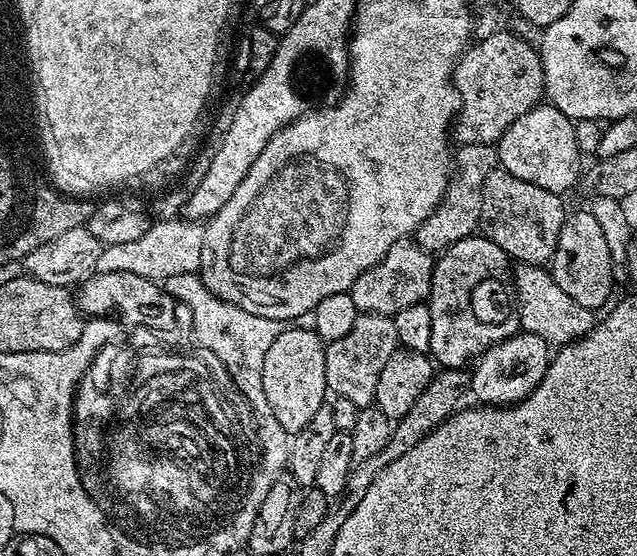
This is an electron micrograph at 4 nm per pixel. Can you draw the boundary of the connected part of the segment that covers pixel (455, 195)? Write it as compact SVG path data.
M469 144L460 145L458 149L453 154L455 167L451 180L438 208L418 226L413 235L416 244L428 252L442 252L448 246L457 244L457 240L472 237L480 229L483 181L488 172L499 166L499 151L494 145Z

